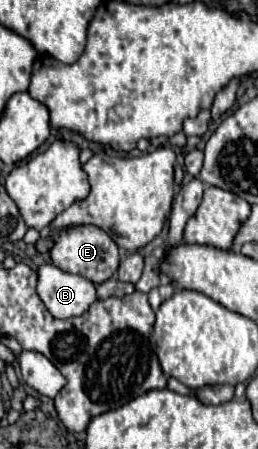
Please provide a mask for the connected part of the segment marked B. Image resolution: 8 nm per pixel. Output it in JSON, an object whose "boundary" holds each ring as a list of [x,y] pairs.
{"boundary":[[[53,263],[39,267],[37,293],[49,313],[57,319],[83,315],[97,301],[95,285],[89,279],[65,273]]]}

